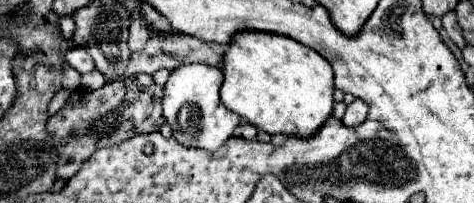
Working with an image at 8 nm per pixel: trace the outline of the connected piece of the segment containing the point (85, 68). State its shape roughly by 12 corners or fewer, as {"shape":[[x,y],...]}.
{"shape":[[83,47],[65,53],[65,59],[81,75],[95,69]]}

